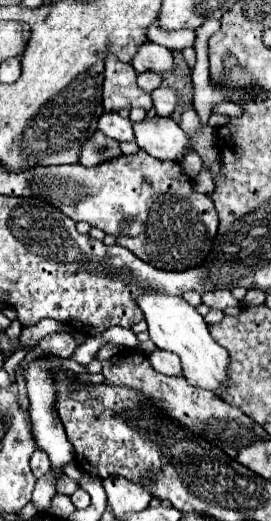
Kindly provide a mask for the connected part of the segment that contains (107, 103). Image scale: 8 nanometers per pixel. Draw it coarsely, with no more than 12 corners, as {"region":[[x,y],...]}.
{"region":[[106,56],[104,110],[152,108],[132,64]]}

